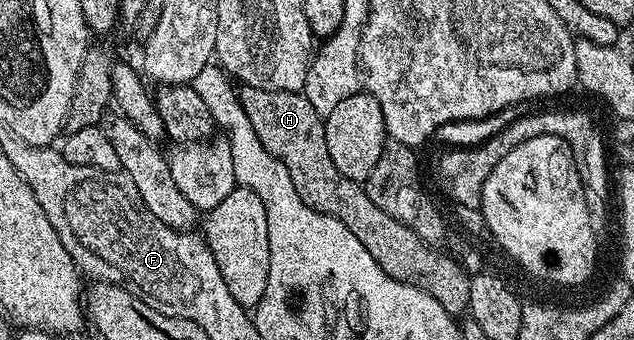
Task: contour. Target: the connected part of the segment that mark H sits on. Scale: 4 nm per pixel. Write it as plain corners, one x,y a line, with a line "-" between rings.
241,86
238,94
246,117
250,117
250,125
254,125
254,133
258,133
258,141
262,141
265,149
286,165
286,173
290,173
290,181
294,181
294,189
298,189
298,197
302,197
306,205
323,215
343,216
346,227
360,235
368,250
392,275
409,279
432,291
434,301
446,309
448,315
460,317
465,314
470,297
470,284
465,282
465,274
461,274
448,259
442,259
424,247
411,231
404,229
402,221
390,217
390,213
376,210
353,182
342,177
330,157
330,149
326,149
324,116
316,112
304,94
246,86

